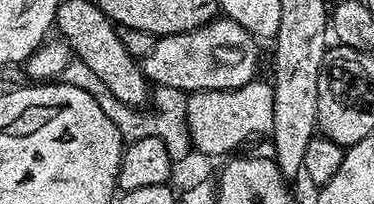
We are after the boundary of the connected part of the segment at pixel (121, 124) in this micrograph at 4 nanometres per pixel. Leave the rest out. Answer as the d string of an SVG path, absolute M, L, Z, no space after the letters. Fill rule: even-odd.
M81 61L70 62L62 71L60 79L61 82L72 85L76 89L84 89L84 93L92 96L96 105L100 105L100 109L104 109L104 113L108 113L108 117L116 125L116 129L122 135L123 140L133 141L149 135L160 137L164 141L164 145L168 145L168 153L173 160L178 160L192 151L190 129L186 120L188 99L183 92L171 87L158 87L152 95L152 106L149 109L139 109L129 107L124 101L116 98L108 89L108 85L104 85L104 81L100 81L100 77L96 77L96 73L92 73L92 69L88 69L88 65L84 65Z

